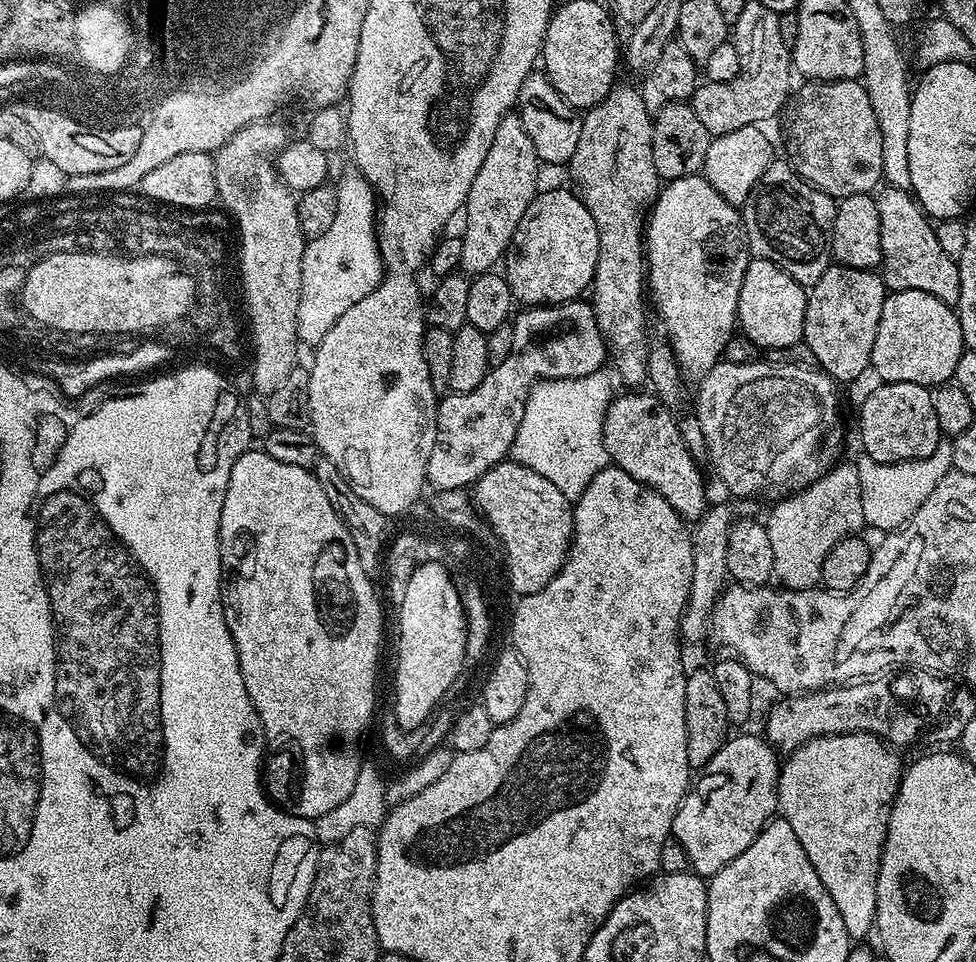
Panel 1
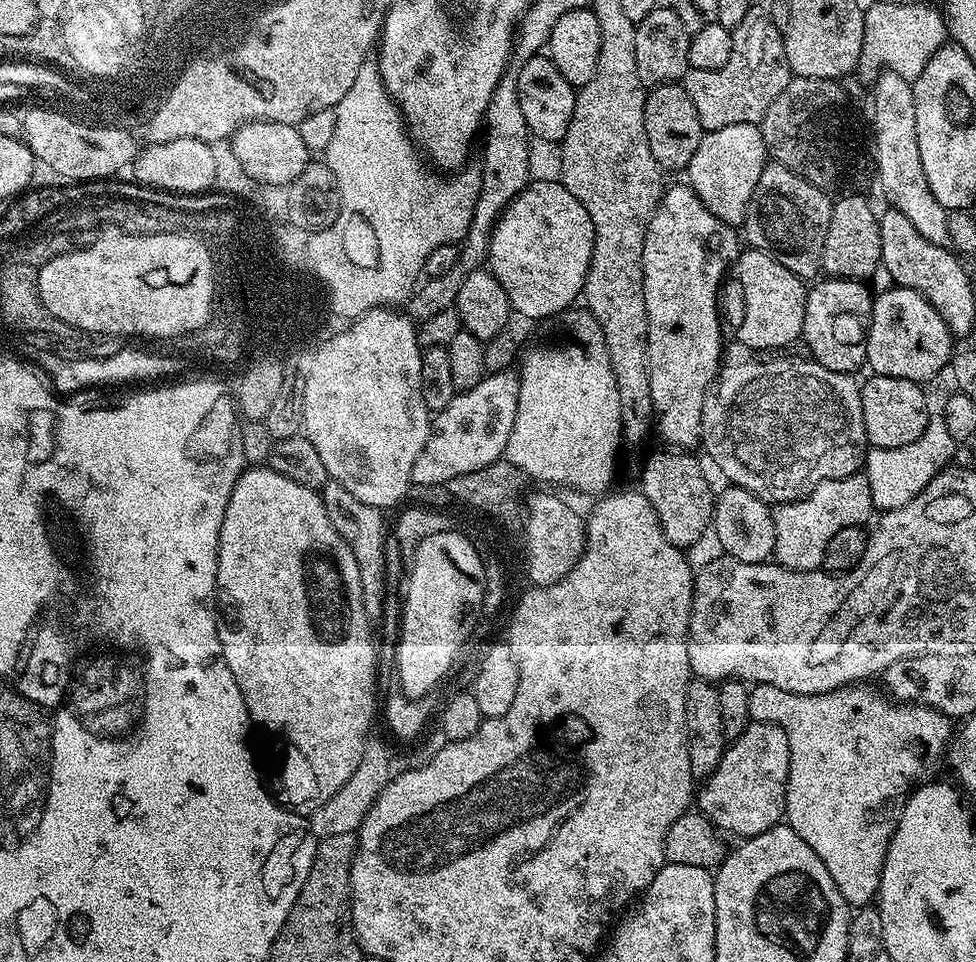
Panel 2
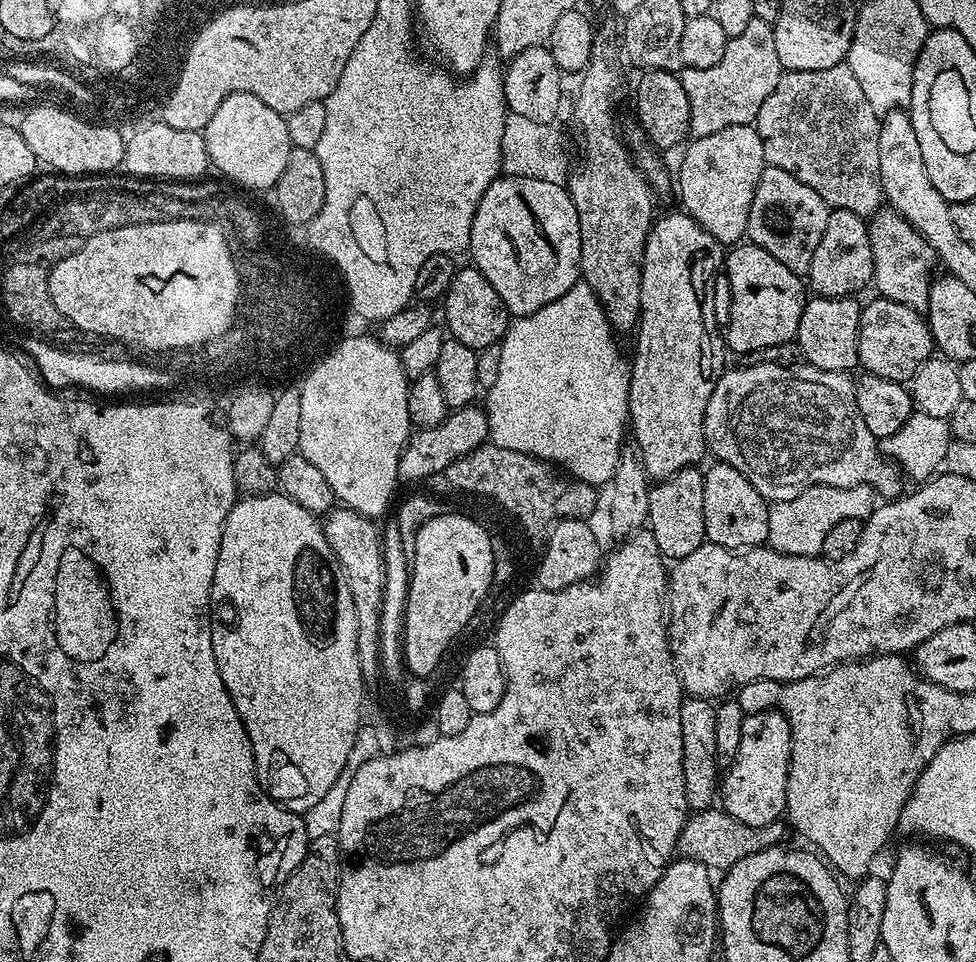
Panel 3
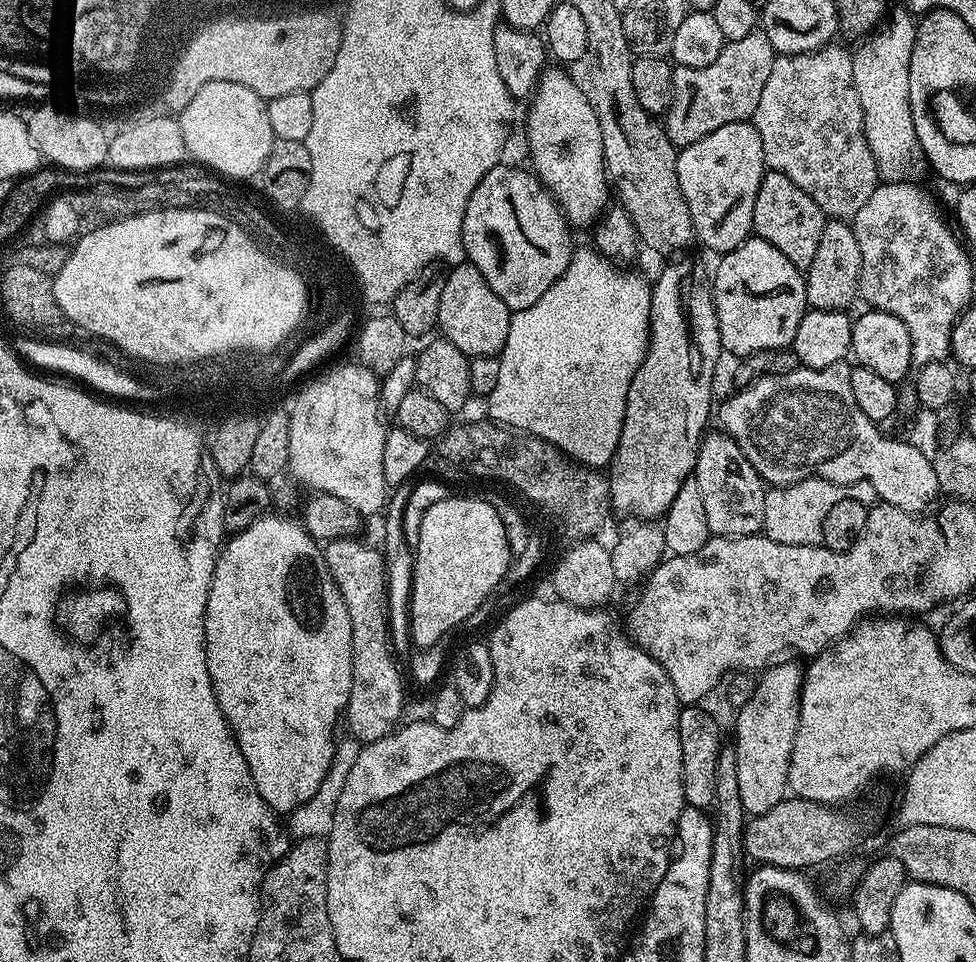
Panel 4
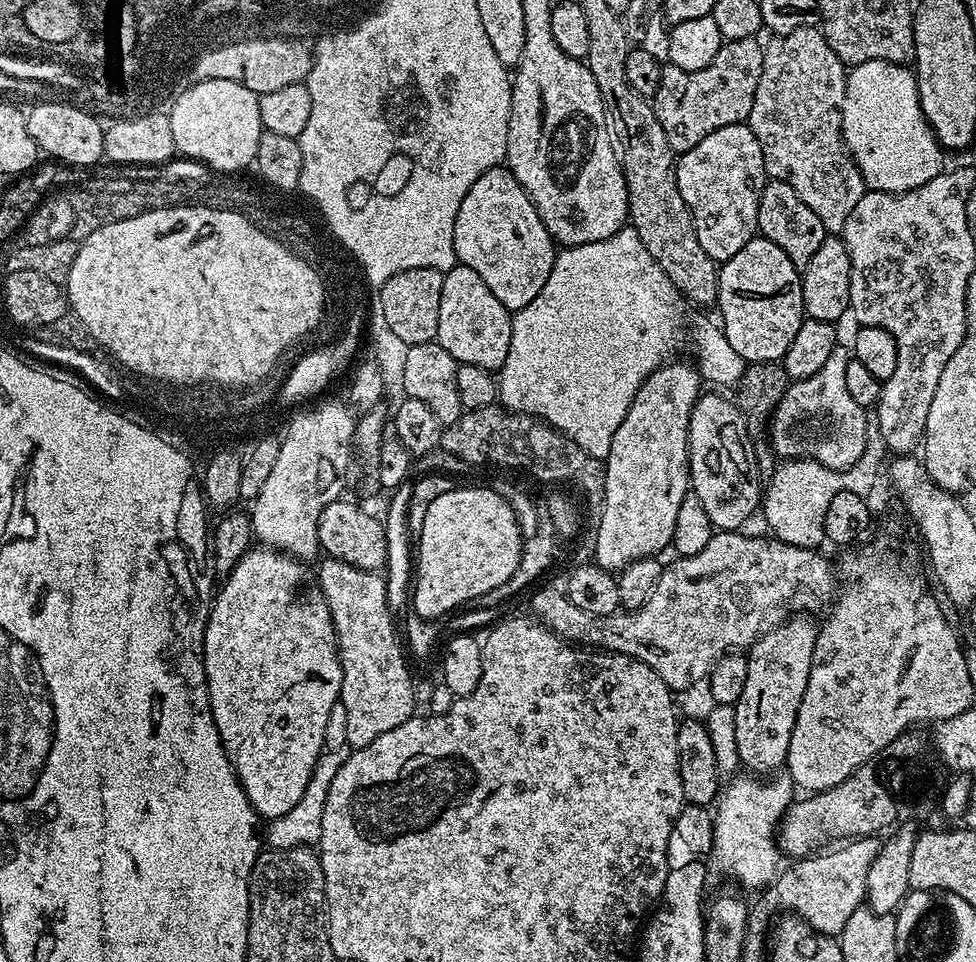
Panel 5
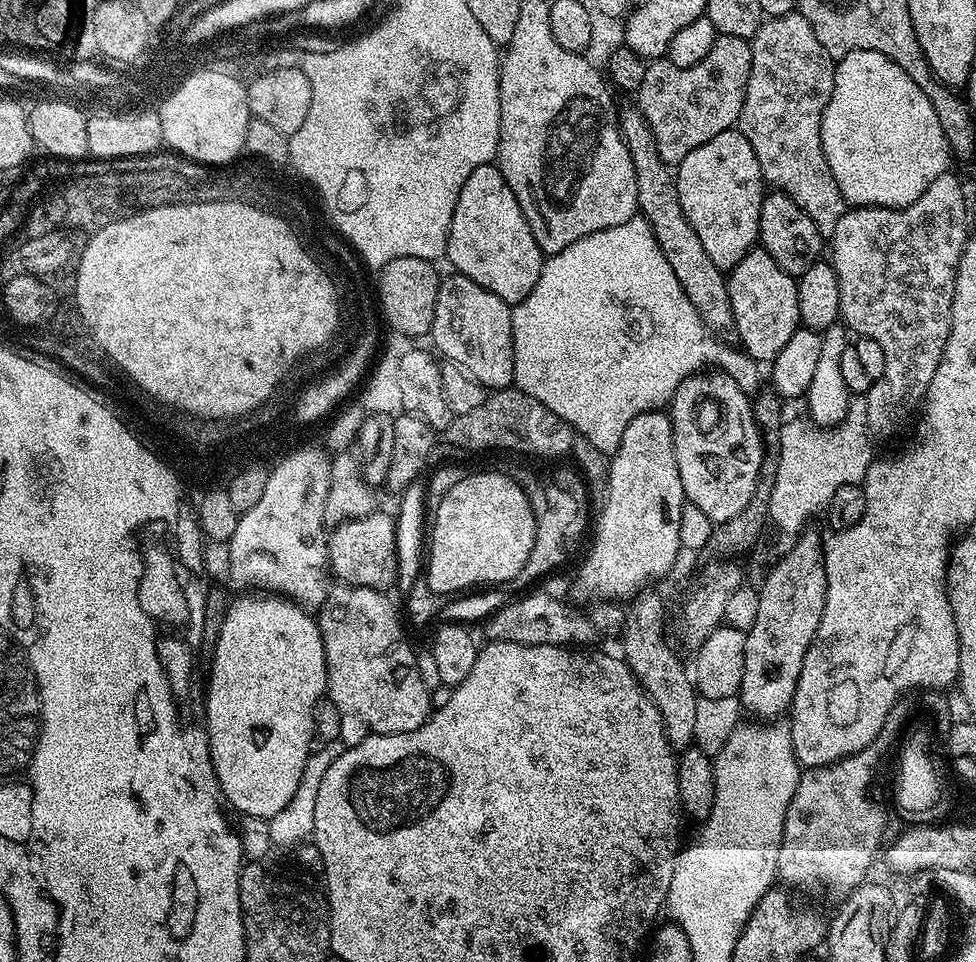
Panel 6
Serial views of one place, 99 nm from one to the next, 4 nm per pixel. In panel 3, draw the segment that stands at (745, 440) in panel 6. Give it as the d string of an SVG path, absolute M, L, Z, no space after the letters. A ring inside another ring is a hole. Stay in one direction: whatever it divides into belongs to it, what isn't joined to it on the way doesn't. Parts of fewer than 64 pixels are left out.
M715 462L704 472L702 510L707 543L723 548L743 550L759 548L768 539L769 501L741 469L727 462ZM744 475L744 476L743 476Z

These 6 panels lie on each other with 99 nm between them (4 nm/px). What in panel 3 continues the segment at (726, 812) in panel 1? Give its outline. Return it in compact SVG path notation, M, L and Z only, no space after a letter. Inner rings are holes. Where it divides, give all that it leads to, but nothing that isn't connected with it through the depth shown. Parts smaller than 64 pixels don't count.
M779 710L745 715L742 722L742 742L738 754L722 780L723 811L737 825L749 824L752 830L779 821L788 807L788 771L791 766L791 726Z

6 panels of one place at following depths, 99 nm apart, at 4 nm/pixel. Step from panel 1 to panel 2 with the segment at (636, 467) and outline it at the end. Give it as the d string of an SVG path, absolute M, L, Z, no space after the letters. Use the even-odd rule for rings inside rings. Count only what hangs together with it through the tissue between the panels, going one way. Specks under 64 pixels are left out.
M664 450L668 452L652 452L644 469L640 472L639 491L650 502L654 514L660 523L662 534L681 550L688 550L704 535L709 535L712 526L712 512L716 508L716 496L695 460L695 455L684 450Z

